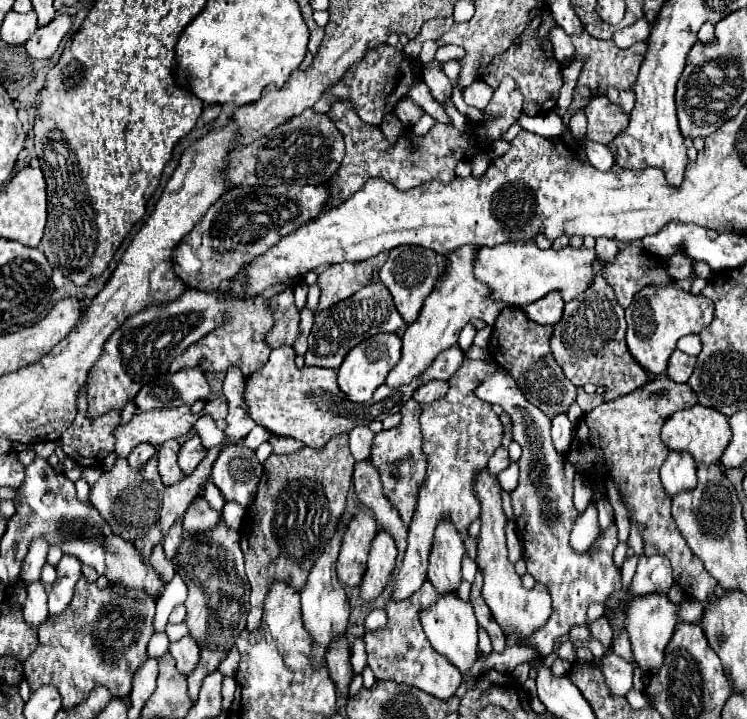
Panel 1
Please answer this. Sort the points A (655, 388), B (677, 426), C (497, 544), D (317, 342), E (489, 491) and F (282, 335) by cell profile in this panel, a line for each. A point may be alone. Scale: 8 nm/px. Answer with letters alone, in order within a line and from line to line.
A
B
C E
D
F

